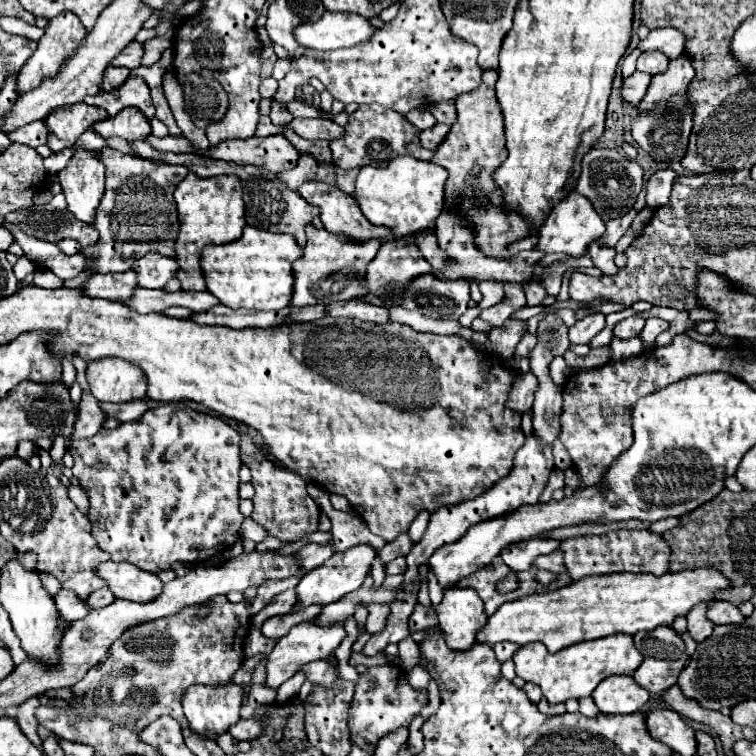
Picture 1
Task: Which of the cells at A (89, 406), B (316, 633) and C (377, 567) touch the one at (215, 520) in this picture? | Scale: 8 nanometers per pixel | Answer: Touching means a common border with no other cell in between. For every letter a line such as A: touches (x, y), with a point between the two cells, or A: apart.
A: touches (85, 438)
B: apart
C: apart

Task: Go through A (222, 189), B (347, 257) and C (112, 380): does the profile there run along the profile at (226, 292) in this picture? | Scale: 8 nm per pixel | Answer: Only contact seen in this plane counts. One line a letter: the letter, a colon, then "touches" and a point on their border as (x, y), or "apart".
A: touches (215, 244)
B: touches (293, 275)
C: apart

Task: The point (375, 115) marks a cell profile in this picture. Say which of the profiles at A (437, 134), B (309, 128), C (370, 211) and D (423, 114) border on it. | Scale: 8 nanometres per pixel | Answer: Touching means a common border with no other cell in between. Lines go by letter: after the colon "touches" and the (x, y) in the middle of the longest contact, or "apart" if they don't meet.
A: touches (422, 143)
B: touches (339, 137)
C: touches (393, 159)
D: touches (412, 123)

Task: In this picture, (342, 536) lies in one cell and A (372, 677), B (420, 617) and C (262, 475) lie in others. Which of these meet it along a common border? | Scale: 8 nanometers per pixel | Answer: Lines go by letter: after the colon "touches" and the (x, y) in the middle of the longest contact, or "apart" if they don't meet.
A: apart
B: apart
C: touches (314, 498)

